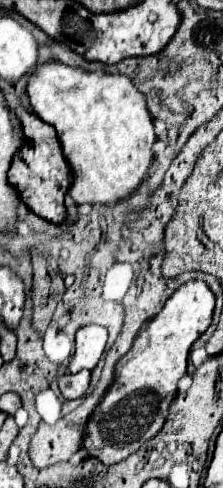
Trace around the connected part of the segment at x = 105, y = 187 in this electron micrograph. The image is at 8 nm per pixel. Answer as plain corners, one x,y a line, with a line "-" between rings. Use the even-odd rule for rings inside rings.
46,62
46,64
40,64
34,72
34,76
28,80
28,98
30,98
30,104
34,108
34,112
38,114
38,118
42,118
42,122
50,124
56,128
58,132
58,140
60,140
60,146
66,154
66,160
70,162
72,170
74,170
74,186
70,188
70,196
72,200
80,206
80,204
116,204
120,200
126,200
130,198
138,188
140,184
146,180
146,176
150,174
150,168
152,168
152,162
154,162
154,152
152,152
152,146
156,142
156,134
154,134
154,118
152,114
148,112
146,108
146,98
144,94
132,86
132,82
122,76
122,74
96,74
96,72
82,72
80,68
70,68
70,66
64,66
60,62

